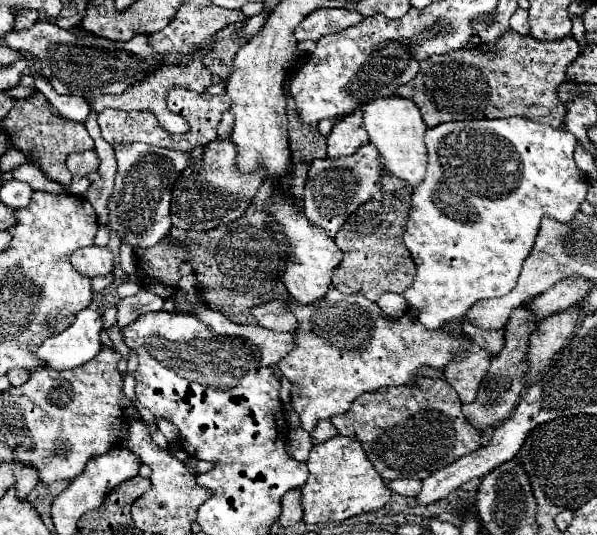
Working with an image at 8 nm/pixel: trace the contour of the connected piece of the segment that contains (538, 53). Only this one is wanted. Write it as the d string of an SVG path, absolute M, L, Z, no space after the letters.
M509 29L497 41L483 43L477 49L431 55L421 63L417 77L409 85L401 85L395 95L413 99L427 127L457 119L505 119L519 115L561 129L567 107L559 99L557 87L565 81L565 71L577 55L579 45L573 35L559 41L539 41Z

